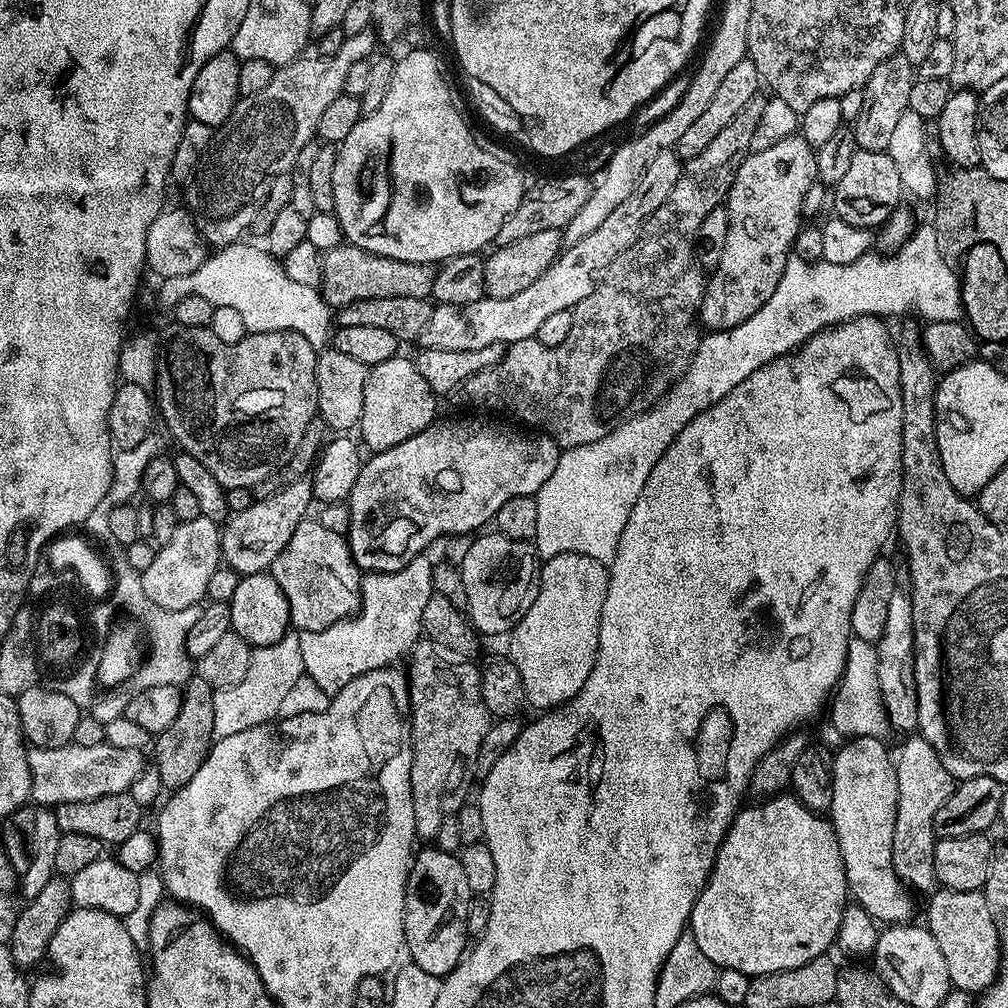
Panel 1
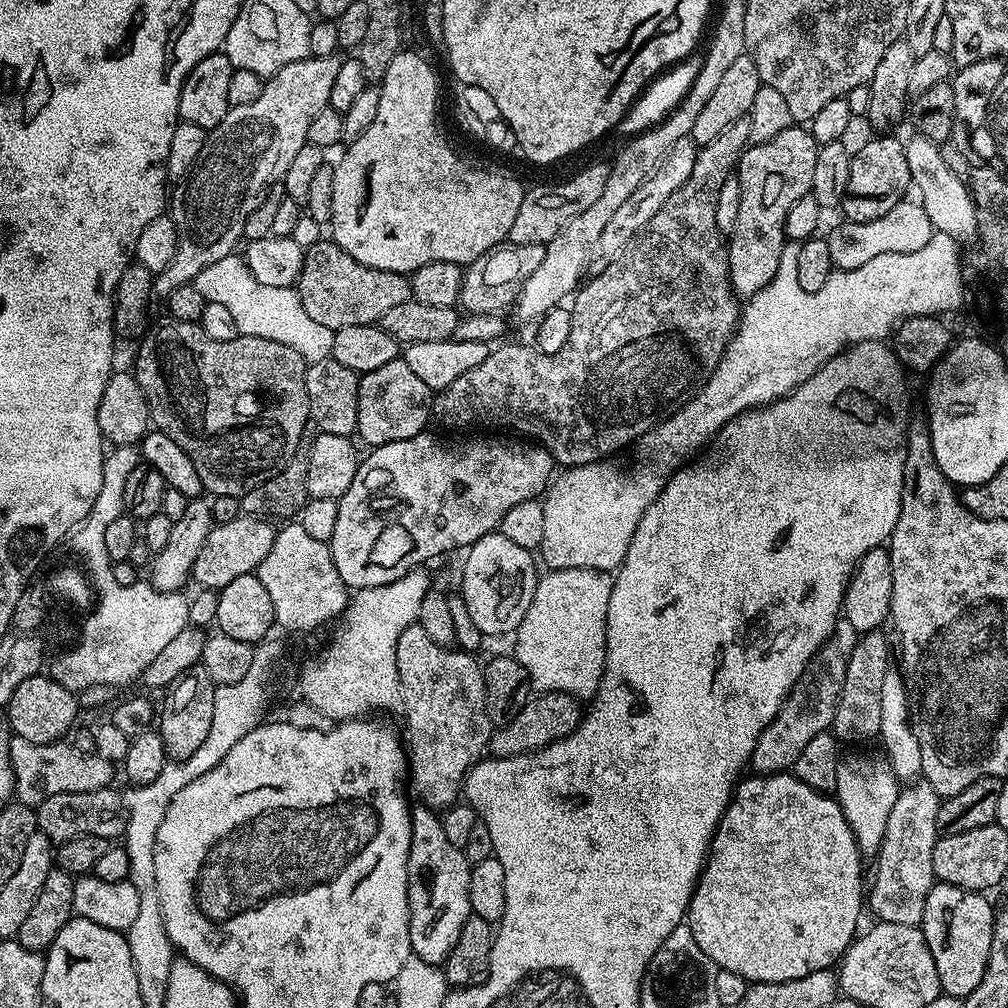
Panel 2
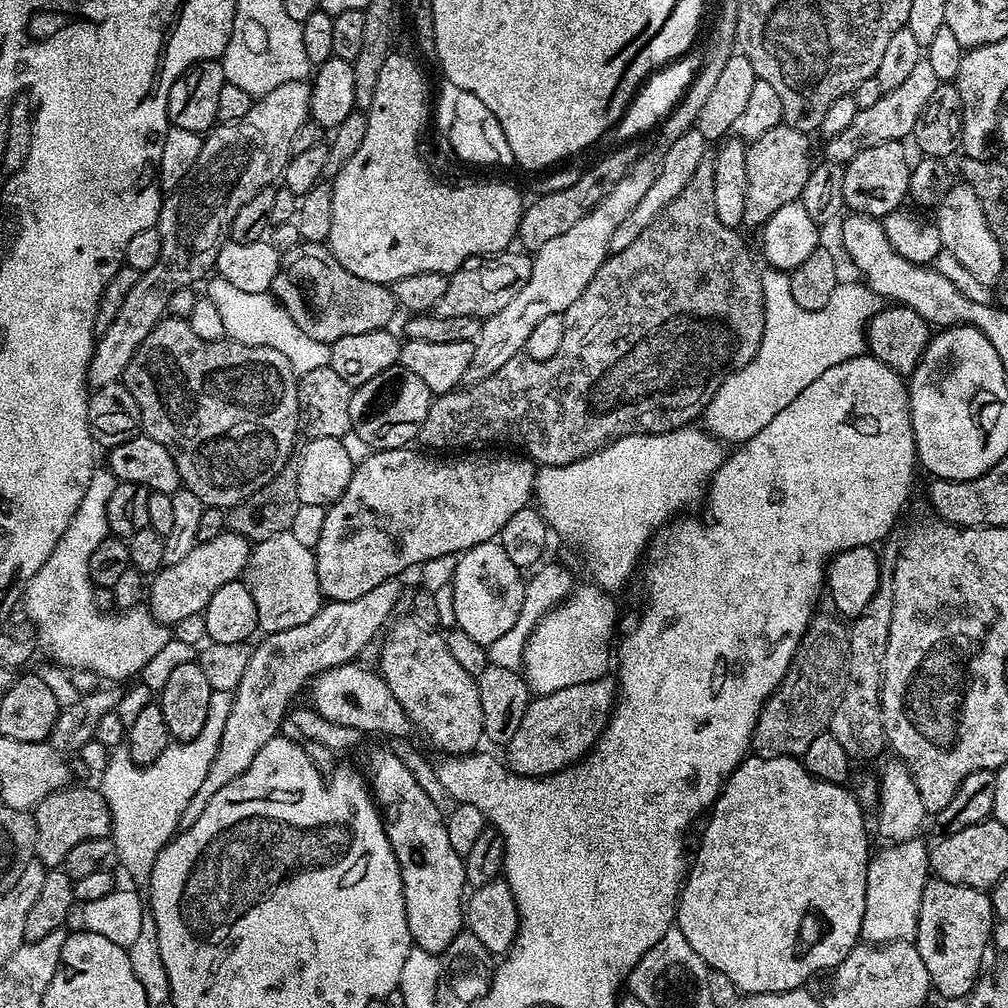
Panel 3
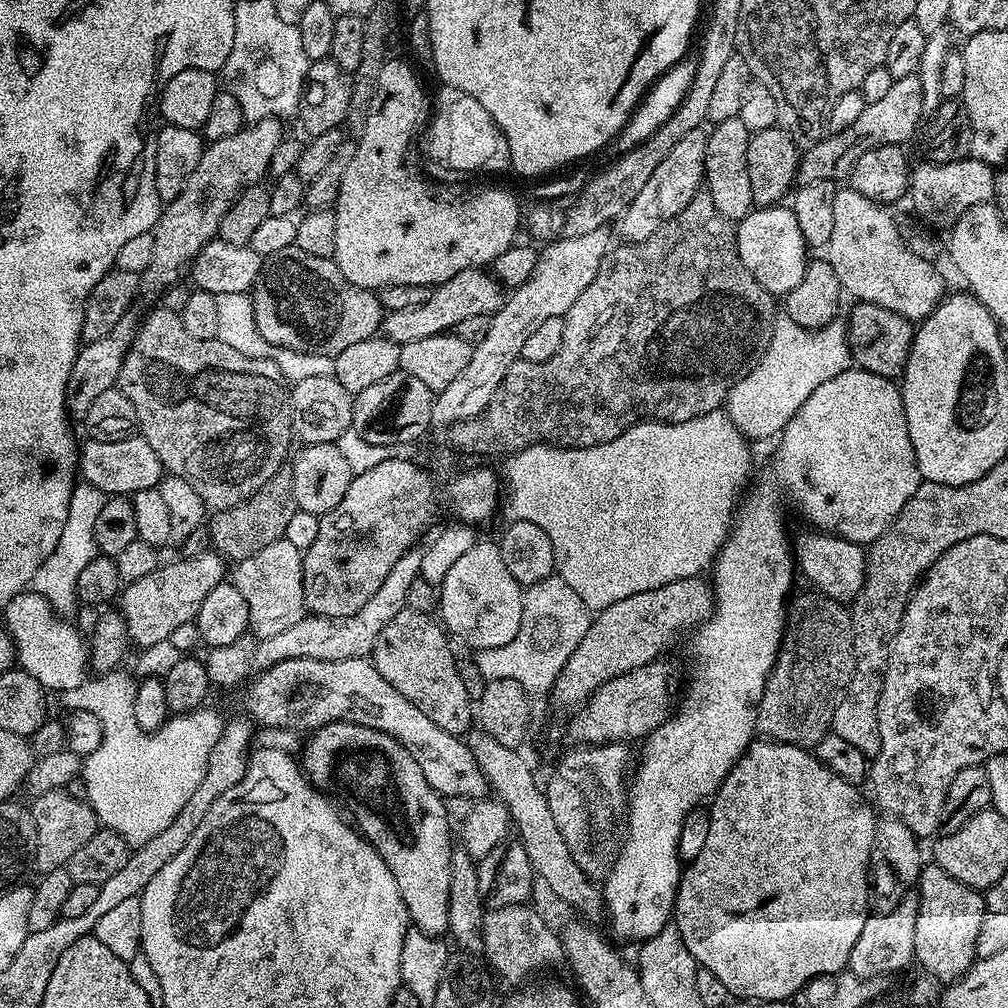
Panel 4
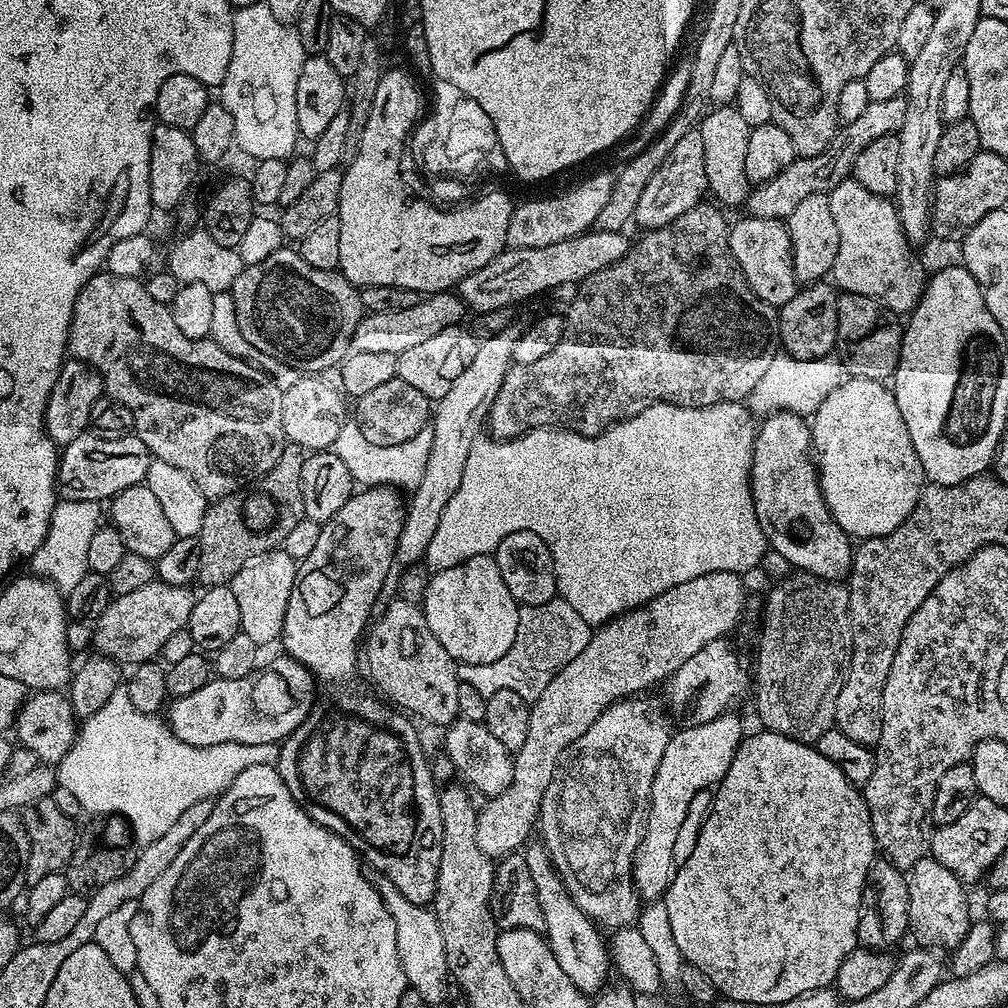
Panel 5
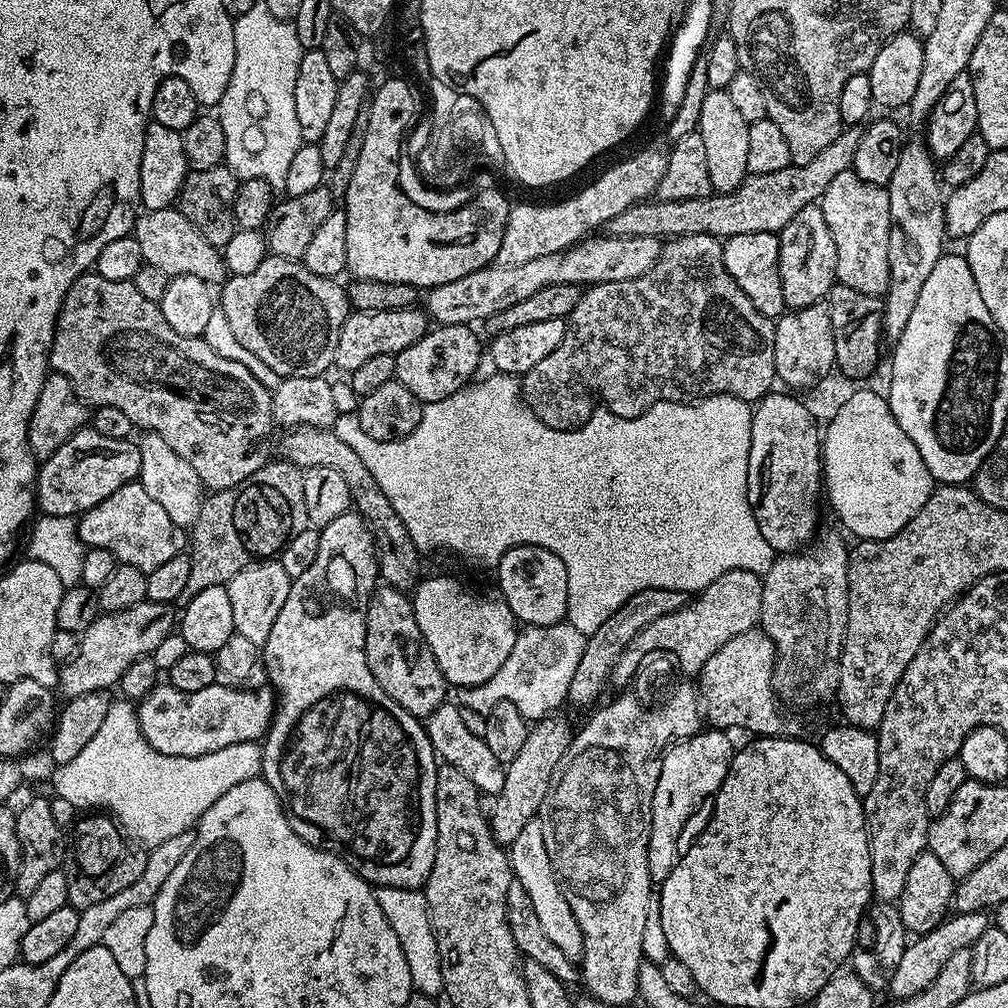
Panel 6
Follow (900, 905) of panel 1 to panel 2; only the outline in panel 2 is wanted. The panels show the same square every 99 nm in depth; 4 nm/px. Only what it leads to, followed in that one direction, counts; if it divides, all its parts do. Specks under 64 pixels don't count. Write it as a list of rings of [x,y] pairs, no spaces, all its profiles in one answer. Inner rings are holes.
[[[845,755],[838,766],[838,782],[834,793],[834,799],[839,802],[842,814],[846,814],[846,822],[864,858],[875,857],[879,852],[880,843],[886,834],[886,818],[890,818],[890,810],[902,787],[887,759],[877,756]]]

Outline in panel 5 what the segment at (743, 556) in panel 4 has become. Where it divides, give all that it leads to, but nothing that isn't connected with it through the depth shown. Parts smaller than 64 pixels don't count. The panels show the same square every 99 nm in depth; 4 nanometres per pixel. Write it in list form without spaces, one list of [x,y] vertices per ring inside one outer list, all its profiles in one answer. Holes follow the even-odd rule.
[[[845,379],[832,391],[830,398],[818,406],[811,417],[810,427],[816,471],[820,474],[820,489],[838,526],[842,526],[842,530],[852,538],[888,536],[902,526],[918,502],[926,477],[922,462],[918,462],[918,450],[914,450],[914,442],[910,442],[910,430],[906,430],[906,422],[902,422],[902,410],[898,410],[895,391],[878,380]],[[725,714],[714,718],[714,722],[705,724],[692,724],[681,732],[673,731],[668,738],[668,745],[662,754],[662,762],[658,762],[658,770],[654,774],[654,786],[652,787],[652,798],[648,801],[648,819],[644,826],[644,836],[640,845],[636,848],[636,857],[632,863],[632,881],[636,883],[637,893],[645,901],[651,902],[663,897],[668,891],[670,882],[678,867],[678,856],[676,860],[676,843],[680,840],[680,831],[688,820],[688,811],[696,800],[699,792],[711,789],[720,783],[721,778],[730,770],[730,762],[734,762],[734,754],[738,750],[746,729],[740,725],[736,714]]]

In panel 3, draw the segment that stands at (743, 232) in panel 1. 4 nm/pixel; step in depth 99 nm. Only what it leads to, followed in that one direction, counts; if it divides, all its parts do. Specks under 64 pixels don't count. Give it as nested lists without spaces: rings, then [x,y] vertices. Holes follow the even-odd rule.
[[[783,123],[751,141],[746,153],[746,214],[744,224],[754,230],[764,225],[785,204],[799,200],[814,167],[812,144],[805,133]]]

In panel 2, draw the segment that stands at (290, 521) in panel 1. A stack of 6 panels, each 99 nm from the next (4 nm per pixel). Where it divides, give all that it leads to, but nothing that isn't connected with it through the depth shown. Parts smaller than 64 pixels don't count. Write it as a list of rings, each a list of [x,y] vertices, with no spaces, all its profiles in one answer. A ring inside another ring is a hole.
[[[243,514],[225,524],[216,524],[194,562],[191,579],[197,580],[201,589],[219,590],[234,582],[234,578],[242,578],[242,574],[255,573],[262,558],[270,554],[270,546],[274,546],[278,528],[272,524],[275,523],[271,519]]]

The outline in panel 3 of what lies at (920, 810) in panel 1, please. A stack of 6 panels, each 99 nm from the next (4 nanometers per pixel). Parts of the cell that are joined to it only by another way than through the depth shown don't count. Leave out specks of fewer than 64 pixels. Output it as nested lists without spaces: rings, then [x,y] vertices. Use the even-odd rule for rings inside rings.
[[[905,838],[889,843],[880,853],[873,855],[868,862],[868,881],[866,882],[866,914],[862,918],[860,940],[865,945],[893,944],[899,940],[911,941],[918,930],[918,914],[922,906],[922,890],[930,879],[928,854],[930,848],[920,838]]]

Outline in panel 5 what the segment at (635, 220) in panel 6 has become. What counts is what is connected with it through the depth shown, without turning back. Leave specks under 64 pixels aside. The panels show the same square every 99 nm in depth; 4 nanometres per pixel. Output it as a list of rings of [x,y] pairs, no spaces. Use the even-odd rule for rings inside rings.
[[[904,96],[886,98],[886,102],[872,100],[870,106],[866,106],[866,111],[856,121],[841,124],[836,129],[836,136],[830,142],[830,146],[826,146],[826,150],[822,150],[822,154],[801,156],[794,162],[790,162],[790,166],[786,166],[786,170],[782,170],[782,174],[774,174],[774,178],[770,178],[764,184],[755,185],[749,191],[746,201],[747,215],[787,221],[788,216],[794,214],[794,209],[808,195],[832,192],[834,186],[849,179],[858,154],[862,154],[862,150],[866,150],[866,146],[870,146],[870,142],[875,142],[877,138],[897,135],[905,119]]]

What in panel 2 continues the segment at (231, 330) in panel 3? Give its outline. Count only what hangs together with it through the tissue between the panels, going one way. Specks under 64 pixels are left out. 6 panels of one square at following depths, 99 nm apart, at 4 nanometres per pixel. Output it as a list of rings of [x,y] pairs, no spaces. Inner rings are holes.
[[[233,254],[206,266],[202,274],[195,278],[195,286],[202,290],[207,302],[218,302],[226,306],[230,314],[236,316],[236,325],[241,336],[266,338],[270,342],[282,342],[282,346],[290,346],[290,350],[298,350],[302,354],[305,365],[322,362],[332,355],[334,346],[333,329],[322,326],[306,314],[306,306],[302,306],[302,298],[295,287],[262,286],[254,274],[250,274],[247,263]]]

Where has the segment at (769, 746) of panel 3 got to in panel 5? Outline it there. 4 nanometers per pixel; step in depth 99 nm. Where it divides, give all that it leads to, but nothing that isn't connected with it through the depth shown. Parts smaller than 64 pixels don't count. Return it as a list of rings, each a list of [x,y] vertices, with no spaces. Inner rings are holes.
[[[799,570],[791,573],[793,576],[785,578],[781,584],[776,584],[772,588],[772,593],[768,596],[768,601],[764,604],[764,625],[760,628],[760,649],[756,652],[756,672],[754,668],[754,692],[756,688],[756,712],[760,715],[760,720],[765,729],[770,732],[777,732],[786,738],[794,738],[803,744],[815,745],[826,730],[830,730],[836,722],[836,707],[838,706],[838,694],[842,686],[848,681],[848,671],[852,661],[852,619],[848,613],[848,590],[843,583],[835,580],[823,580],[817,576],[812,576],[808,572]]]

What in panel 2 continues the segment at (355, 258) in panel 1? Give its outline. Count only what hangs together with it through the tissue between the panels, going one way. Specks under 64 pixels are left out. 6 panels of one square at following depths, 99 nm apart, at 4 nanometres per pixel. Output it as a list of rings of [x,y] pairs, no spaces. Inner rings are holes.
[[[321,238],[304,253],[304,265],[300,271],[298,291],[306,314],[322,326],[330,329],[359,324],[375,324],[391,308],[412,299],[411,279],[403,272],[374,270],[362,266],[350,254],[346,254],[331,239]]]

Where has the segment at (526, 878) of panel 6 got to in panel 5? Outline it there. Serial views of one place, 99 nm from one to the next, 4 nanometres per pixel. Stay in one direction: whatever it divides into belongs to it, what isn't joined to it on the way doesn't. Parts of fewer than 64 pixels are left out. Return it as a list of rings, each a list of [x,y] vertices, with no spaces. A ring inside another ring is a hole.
[[[529,843],[523,849],[522,855],[526,866],[530,866],[534,890],[538,890],[538,902],[542,902],[543,935],[550,950],[553,951],[559,966],[562,966],[563,973],[574,982],[574,986],[587,997],[595,997],[609,983],[608,971],[611,973],[614,968],[605,937],[604,940],[600,937],[601,929],[582,910],[578,910],[566,886],[560,881],[560,875],[556,873],[556,867],[552,865],[550,854],[543,843]]]

